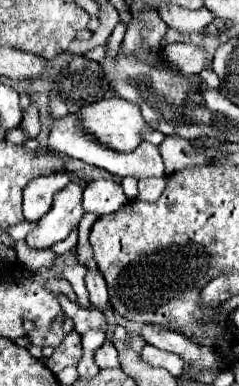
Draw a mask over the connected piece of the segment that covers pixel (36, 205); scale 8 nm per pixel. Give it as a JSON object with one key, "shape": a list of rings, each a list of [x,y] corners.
{"shape":[[[68,172],[40,176],[24,188],[24,218],[26,220],[40,220],[52,206],[54,192],[62,190],[70,182]]]}

